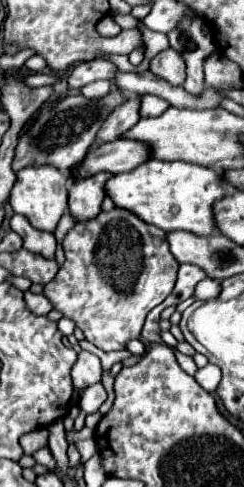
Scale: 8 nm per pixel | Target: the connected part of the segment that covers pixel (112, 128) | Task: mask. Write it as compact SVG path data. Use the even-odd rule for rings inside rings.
M131 95L119 109L115 109L105 119L105 125L99 129L99 133L93 141L93 145L89 147L89 151L95 149L97 145L121 139L121 133L127 133L137 121L139 121L139 97Z

